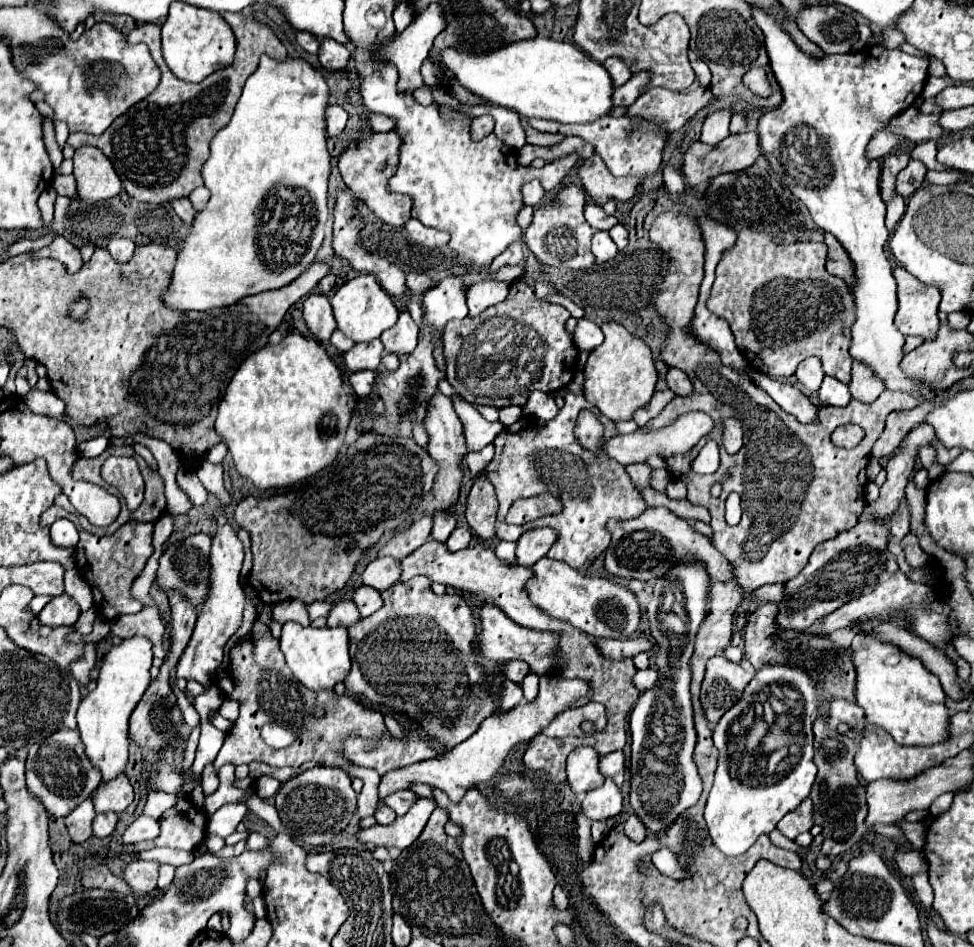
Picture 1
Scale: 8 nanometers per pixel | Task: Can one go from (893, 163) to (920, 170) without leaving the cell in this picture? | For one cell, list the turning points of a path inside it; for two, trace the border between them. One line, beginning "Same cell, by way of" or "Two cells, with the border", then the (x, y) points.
Two cells, with the border (897, 193), (895, 191), (896, 178), (898, 177), (898, 174), (904, 168), (906, 168), (908, 162), (910, 162), (911, 159)

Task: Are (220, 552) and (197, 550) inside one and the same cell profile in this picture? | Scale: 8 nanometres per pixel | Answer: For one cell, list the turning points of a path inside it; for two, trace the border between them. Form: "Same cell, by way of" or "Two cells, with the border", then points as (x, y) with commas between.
Two cells, with the border (198, 614), (201, 612), (202, 604), (203, 601), (206, 599), (207, 593), (209, 593), (209, 555), (210, 548), (212, 545), (212, 539)

